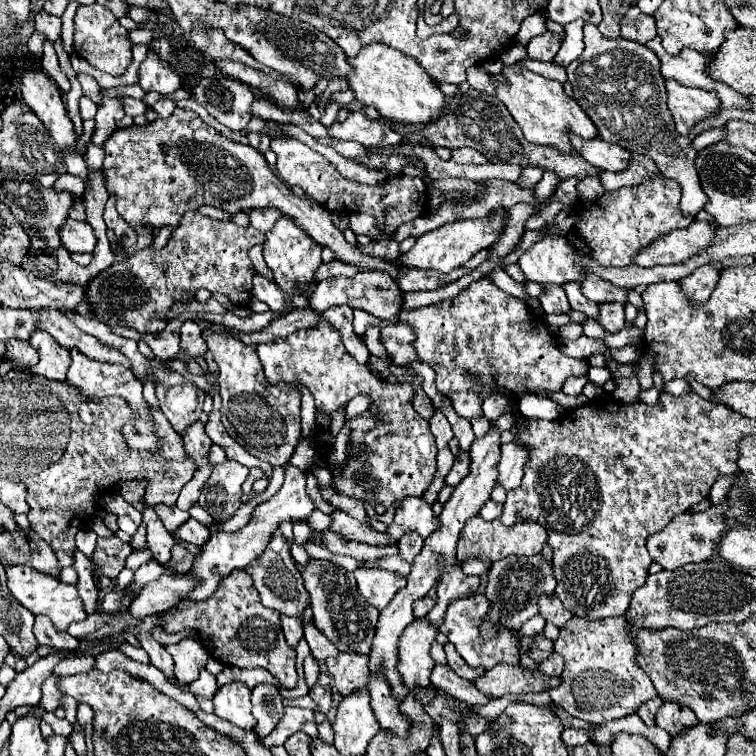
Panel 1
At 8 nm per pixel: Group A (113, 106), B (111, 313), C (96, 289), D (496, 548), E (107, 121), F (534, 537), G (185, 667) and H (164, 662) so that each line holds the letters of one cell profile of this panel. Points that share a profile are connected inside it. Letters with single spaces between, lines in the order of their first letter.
A E
B C
D F
G
H

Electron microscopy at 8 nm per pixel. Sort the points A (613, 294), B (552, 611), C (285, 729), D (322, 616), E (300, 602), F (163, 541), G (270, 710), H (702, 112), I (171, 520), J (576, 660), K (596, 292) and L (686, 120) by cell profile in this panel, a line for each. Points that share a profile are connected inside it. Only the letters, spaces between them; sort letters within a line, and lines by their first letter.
A K
B
C
D
E
F
G
H L
I
J

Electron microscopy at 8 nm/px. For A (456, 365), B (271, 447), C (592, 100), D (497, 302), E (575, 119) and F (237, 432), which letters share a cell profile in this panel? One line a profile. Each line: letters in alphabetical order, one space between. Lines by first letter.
A D
B F
C
E

